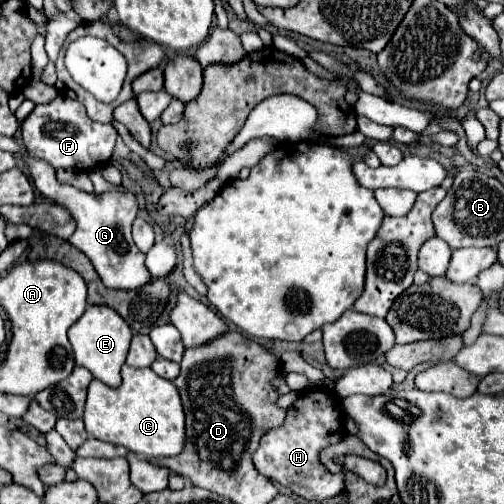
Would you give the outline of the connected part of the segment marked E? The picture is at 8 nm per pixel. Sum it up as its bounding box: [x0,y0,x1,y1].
[69,307,131,387]

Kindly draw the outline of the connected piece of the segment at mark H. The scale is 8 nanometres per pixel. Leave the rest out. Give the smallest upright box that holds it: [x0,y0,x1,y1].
[253,389,343,501]

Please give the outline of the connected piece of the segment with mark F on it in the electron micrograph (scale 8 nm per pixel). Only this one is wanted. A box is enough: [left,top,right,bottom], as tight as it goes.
[21,97,117,171]

